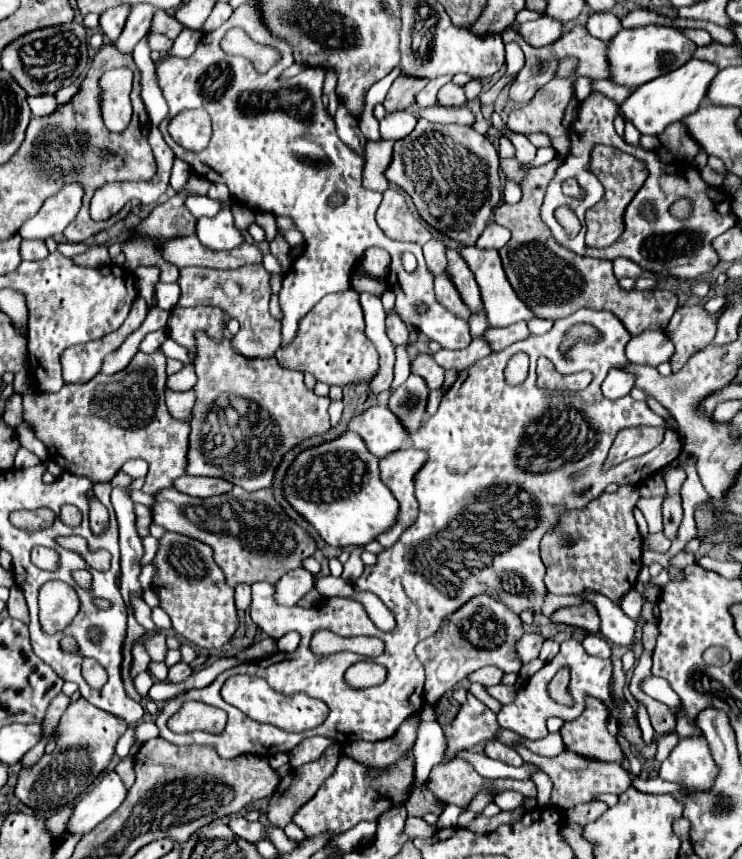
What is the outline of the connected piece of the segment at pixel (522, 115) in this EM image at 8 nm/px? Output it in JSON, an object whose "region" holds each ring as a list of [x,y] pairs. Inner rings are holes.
{"region":[[[552,79],[550,83],[546,83],[544,87],[538,89],[538,93],[534,93],[534,97],[530,99],[530,103],[522,109],[514,109],[510,111],[508,115],[508,127],[516,133],[524,133],[524,135],[530,135],[530,133],[548,133],[552,137],[552,147],[560,153],[560,155],[566,155],[566,149],[568,149],[568,129],[562,127],[562,115],[564,115],[564,109],[570,101],[570,95],[572,95],[572,81],[570,79]]]}

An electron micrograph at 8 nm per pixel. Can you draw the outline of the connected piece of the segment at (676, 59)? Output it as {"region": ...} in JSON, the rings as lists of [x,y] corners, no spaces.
{"region":[[[660,25],[620,29],[620,33],[614,35],[614,39],[610,39],[606,49],[608,71],[610,71],[608,81],[634,89],[638,85],[644,85],[646,81],[652,81],[662,73],[670,73],[682,67],[682,63],[686,63],[692,57],[696,45],[690,39],[686,39],[680,31],[672,27],[660,27],[660,29],[654,29],[654,27],[660,27]]]}

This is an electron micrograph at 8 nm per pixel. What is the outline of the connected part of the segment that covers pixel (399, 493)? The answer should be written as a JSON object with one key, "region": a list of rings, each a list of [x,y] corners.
{"region":[[[414,447],[398,449],[388,457],[380,459],[380,479],[384,485],[388,485],[388,489],[394,493],[394,497],[400,503],[400,513],[394,525],[376,537],[376,541],[382,547],[394,545],[394,541],[398,541],[402,531],[418,515],[418,503],[414,497],[414,475],[424,465],[424,461],[426,461],[426,453]]]}

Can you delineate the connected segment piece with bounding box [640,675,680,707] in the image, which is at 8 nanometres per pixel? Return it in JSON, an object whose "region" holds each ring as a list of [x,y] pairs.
{"region":[[[650,675],[646,679],[642,679],[640,683],[640,689],[650,695],[652,699],[658,699],[660,703],[668,705],[668,707],[678,707],[680,701],[678,701],[678,695],[672,691],[672,687],[668,685],[666,679],[660,679],[656,675]]]}

